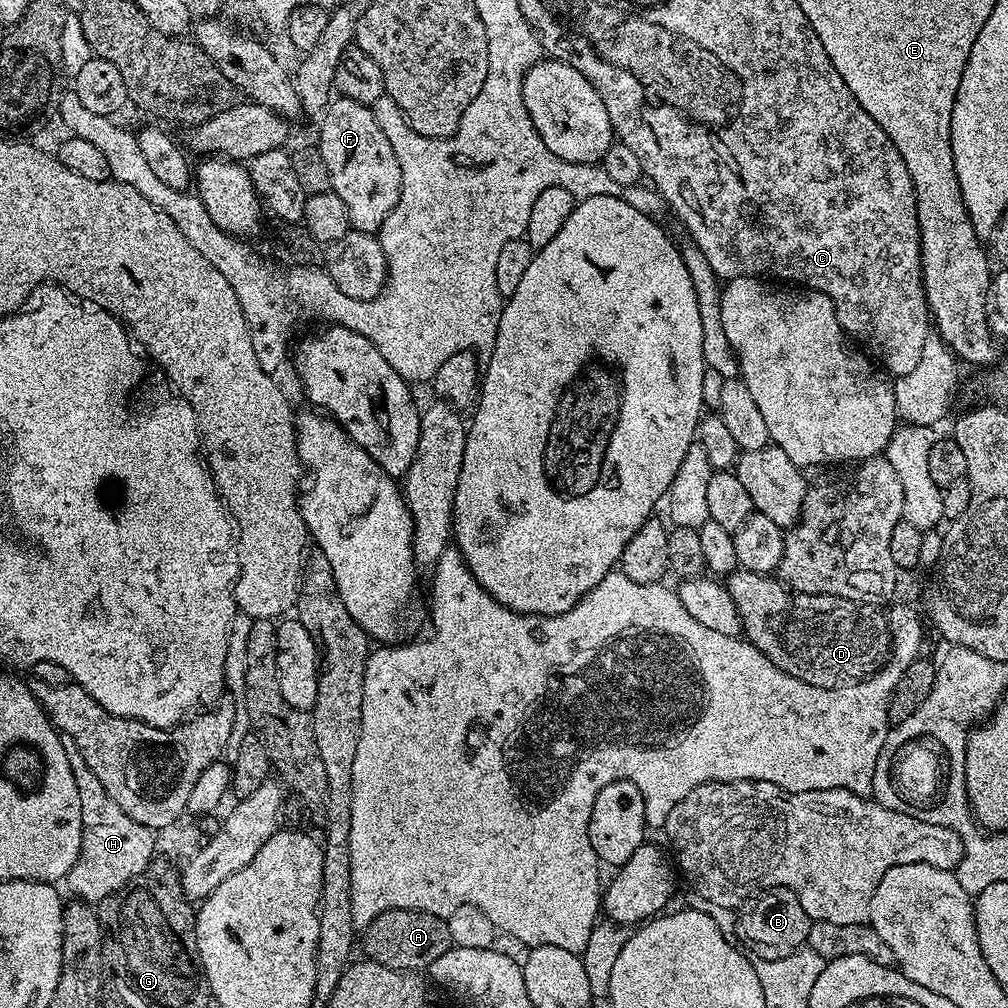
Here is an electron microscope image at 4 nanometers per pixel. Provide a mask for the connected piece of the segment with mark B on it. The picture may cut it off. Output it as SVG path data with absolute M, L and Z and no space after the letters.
M788 888L771 889L745 901L736 917L739 943L742 942L755 959L767 963L776 963L803 947L807 943L813 923L802 908L797 895Z

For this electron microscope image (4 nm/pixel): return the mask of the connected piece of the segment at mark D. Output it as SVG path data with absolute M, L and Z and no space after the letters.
M737 570L727 577L726 587L740 615L742 632L747 640L751 642L759 652L766 654L766 658L770 658L770 662L774 662L774 666L778 666L786 674L790 674L794 678L798 678L807 684L813 684L819 688L839 688L841 684L855 684L861 680L867 680L868 677L873 676L879 668L884 667L884 663L888 661L888 657L893 649L892 630L888 626L888 616L885 615L885 613L880 613L883 611L881 611L879 607L870 604L856 604L852 600L843 600L837 596L807 596L805 592L793 592L791 588L785 586L779 579L773 578L771 575L763 572Z

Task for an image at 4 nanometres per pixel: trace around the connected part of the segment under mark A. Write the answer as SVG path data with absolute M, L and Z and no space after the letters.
M397 908L382 913L372 924L365 927L362 948L363 944L363 953L367 957L375 958L379 964L384 964L387 968L396 968L400 972L414 973L426 970L432 965L434 958L442 958L446 950L454 947L445 917Z

